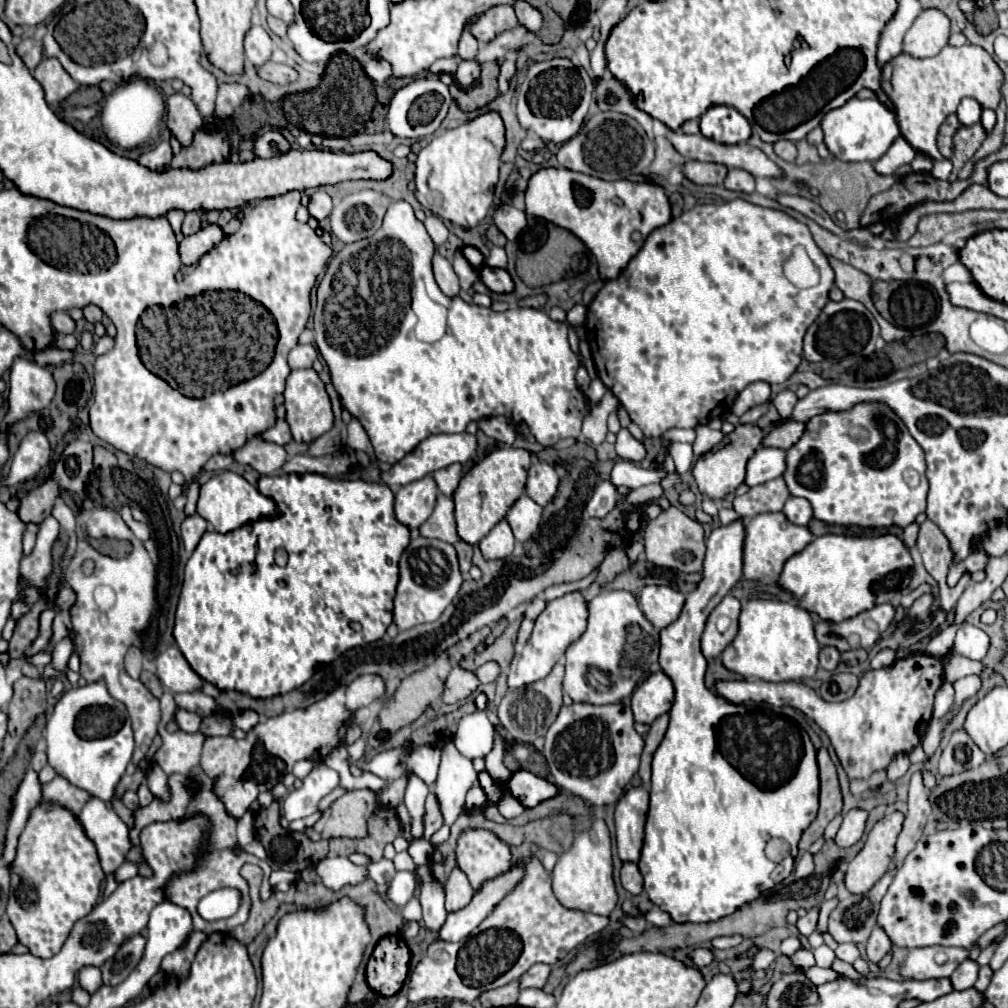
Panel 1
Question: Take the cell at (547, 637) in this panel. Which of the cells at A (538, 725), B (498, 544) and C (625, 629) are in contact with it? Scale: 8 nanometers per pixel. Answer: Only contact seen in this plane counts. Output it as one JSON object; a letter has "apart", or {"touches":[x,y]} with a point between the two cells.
{"A":{"touches":[536,680]},"B":"apart","C":{"touches":[581,633]}}

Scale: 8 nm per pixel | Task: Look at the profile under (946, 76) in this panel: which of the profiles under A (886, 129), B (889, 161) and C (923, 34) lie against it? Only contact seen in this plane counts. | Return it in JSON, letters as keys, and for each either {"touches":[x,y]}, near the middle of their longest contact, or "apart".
{"A":{"touches":[897,123]},"B":{"touches":[909,143]},"C":{"touches":[923,57]}}

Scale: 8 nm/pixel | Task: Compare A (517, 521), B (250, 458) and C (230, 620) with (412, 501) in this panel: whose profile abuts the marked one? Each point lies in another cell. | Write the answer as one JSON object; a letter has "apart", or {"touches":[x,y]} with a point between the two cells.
{"A":"apart","B":"apart","C":{"touches":[395,513]}}

